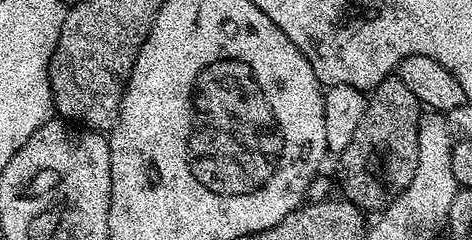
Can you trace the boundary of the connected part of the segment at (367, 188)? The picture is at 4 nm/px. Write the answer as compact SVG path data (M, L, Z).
M388 76L380 85L371 89L362 116L350 144L338 153L340 160L340 188L343 199L361 210L383 210L392 199L402 194L414 178L418 166L418 126L422 105L399 78Z

